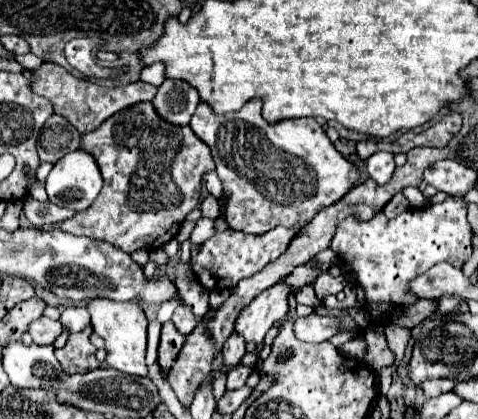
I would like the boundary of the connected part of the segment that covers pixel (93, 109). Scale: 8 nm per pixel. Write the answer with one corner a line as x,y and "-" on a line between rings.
43,63
39,69
35,69
29,85
33,93
47,97
53,103
55,113
65,117
79,133
89,133
97,129
107,117
115,115
117,111
131,107
139,101
151,101
157,93
157,87
143,81
121,85
121,87
101,87
83,79
75,79
69,71
65,71
61,65
55,65
55,63

